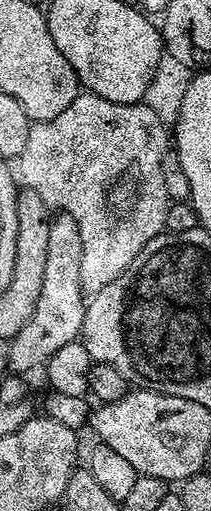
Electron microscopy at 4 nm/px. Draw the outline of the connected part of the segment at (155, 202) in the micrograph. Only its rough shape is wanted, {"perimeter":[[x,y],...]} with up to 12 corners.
{"perimeter":[[82,91],[30,127],[24,187],[75,218],[82,292],[165,231],[167,124]]}

